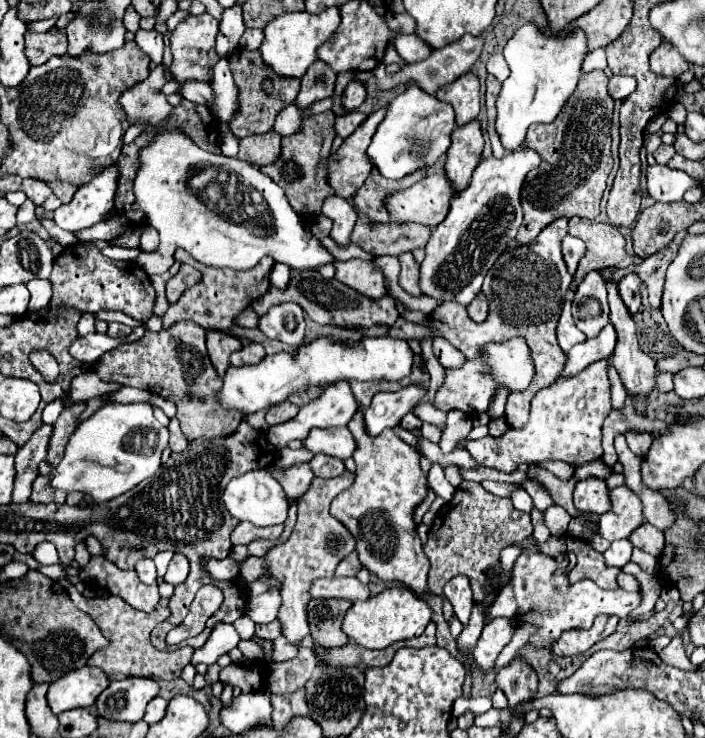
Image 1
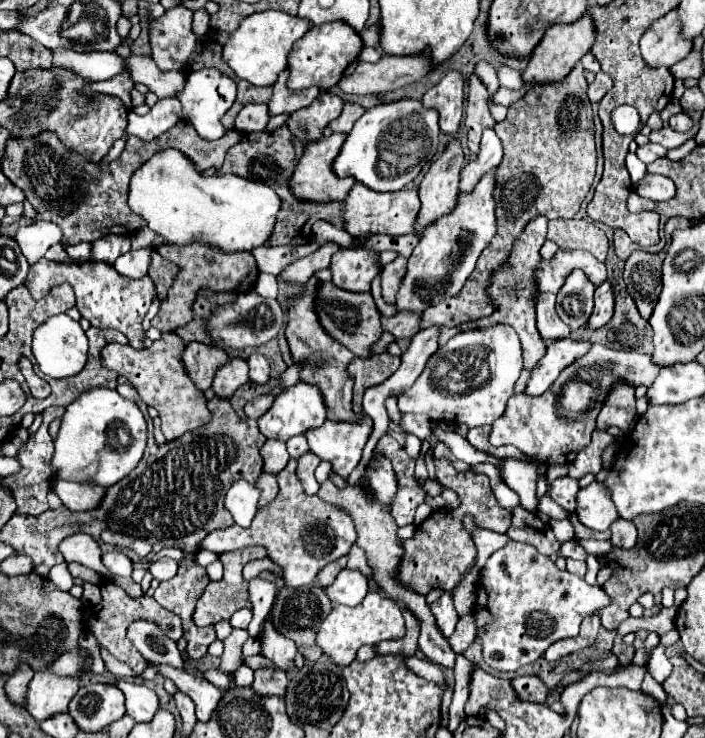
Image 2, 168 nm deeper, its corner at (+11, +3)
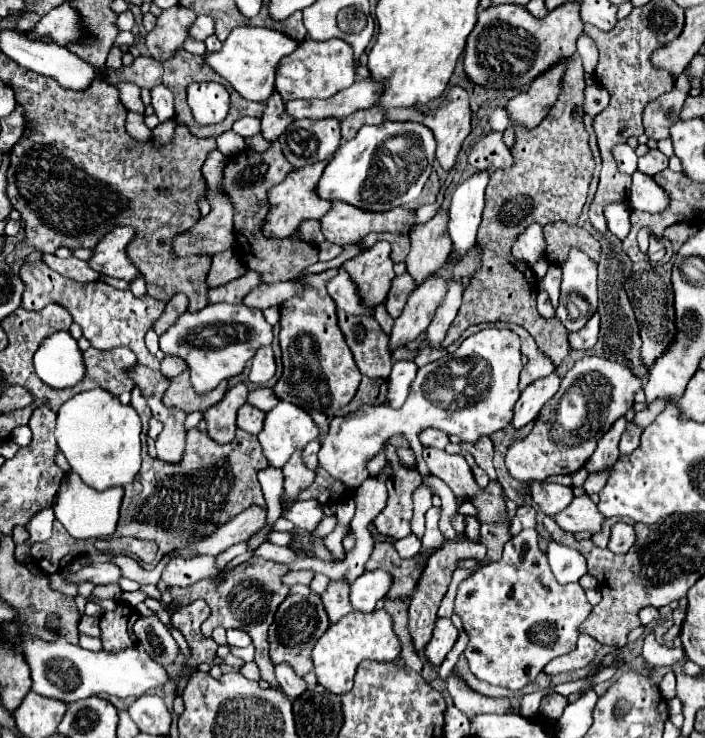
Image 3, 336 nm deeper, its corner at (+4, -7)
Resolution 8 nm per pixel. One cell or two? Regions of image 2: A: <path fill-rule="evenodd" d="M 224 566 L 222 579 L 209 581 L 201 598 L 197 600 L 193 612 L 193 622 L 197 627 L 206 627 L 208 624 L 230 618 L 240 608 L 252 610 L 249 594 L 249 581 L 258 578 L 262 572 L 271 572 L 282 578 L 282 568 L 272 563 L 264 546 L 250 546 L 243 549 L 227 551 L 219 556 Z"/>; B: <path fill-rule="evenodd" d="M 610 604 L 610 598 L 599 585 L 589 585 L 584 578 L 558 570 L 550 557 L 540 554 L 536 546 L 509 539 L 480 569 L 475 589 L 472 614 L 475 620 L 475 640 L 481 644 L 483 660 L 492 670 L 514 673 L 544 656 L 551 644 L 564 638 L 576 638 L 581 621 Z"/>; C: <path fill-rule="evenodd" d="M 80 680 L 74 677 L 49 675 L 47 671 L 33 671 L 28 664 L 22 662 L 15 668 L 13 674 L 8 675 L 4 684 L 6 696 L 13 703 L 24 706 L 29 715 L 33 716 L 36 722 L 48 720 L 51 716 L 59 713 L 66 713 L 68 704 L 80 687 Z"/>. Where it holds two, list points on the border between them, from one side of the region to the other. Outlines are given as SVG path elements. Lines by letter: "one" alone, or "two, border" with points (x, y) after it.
A: two, border (268, 557), (252, 559), (242, 568), (241, 574), (248, 581)
B: one
C: two, border (34, 671), (26, 686), (24, 707)

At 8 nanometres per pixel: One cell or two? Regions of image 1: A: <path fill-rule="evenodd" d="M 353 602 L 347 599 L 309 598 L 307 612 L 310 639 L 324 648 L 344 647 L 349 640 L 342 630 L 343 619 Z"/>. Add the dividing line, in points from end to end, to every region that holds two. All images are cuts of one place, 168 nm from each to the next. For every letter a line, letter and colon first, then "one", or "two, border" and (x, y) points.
A: one

